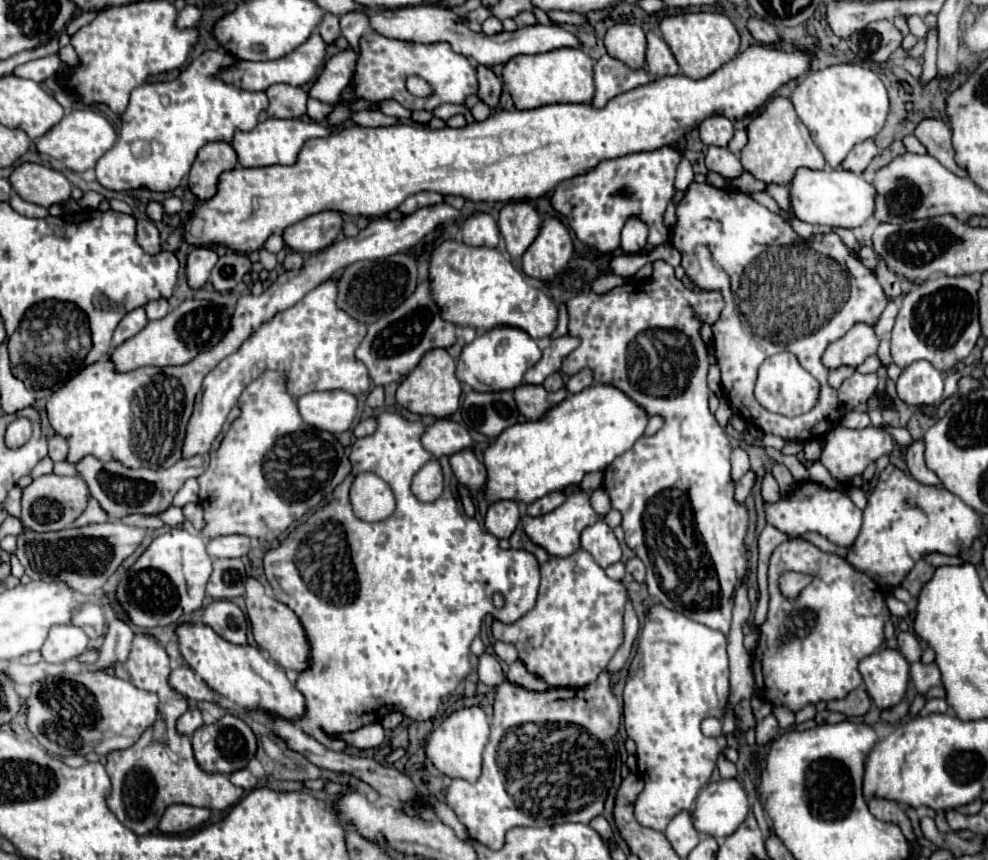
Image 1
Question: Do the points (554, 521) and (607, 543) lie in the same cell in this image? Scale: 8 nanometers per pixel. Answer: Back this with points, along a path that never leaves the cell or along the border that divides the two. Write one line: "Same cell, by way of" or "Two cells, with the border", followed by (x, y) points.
Two cells, with the border (581, 549), (580, 537), (583, 530), (598, 522), (598, 519)

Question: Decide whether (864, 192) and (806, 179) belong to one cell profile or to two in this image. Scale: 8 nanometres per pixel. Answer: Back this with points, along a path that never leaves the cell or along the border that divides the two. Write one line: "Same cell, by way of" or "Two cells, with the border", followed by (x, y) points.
Same cell, by way of (804, 185)

